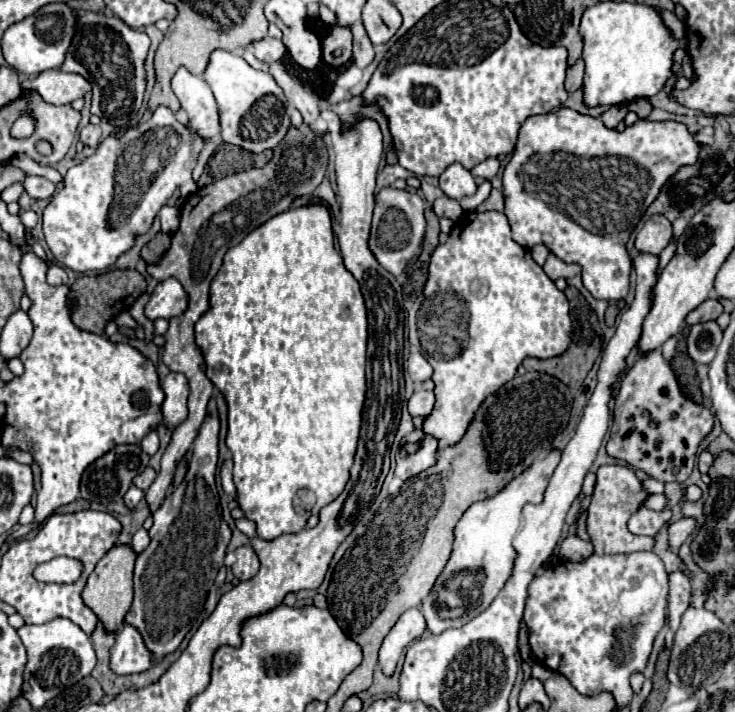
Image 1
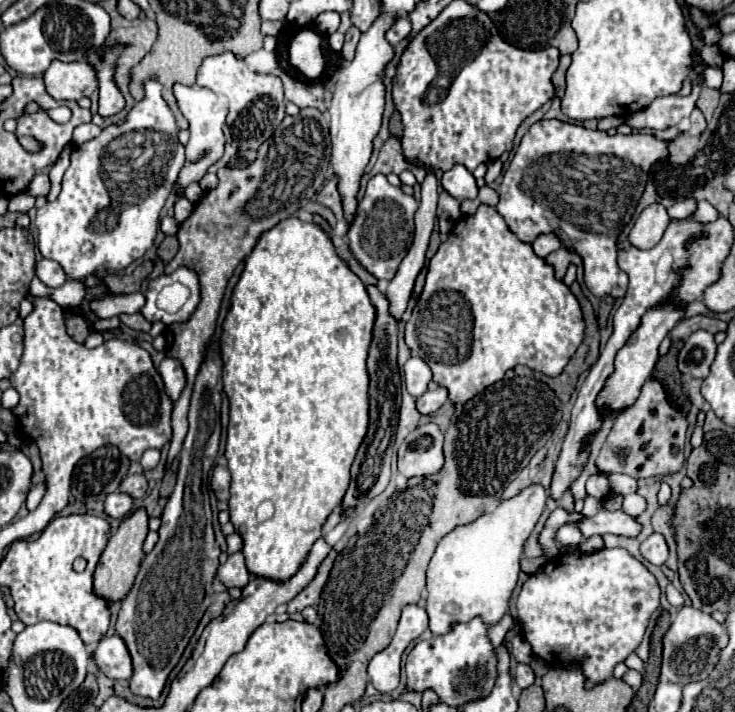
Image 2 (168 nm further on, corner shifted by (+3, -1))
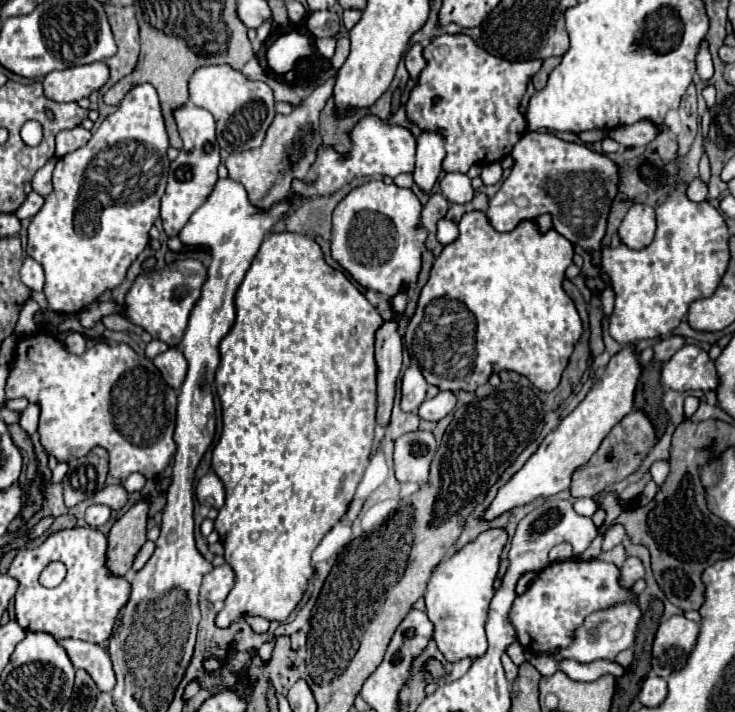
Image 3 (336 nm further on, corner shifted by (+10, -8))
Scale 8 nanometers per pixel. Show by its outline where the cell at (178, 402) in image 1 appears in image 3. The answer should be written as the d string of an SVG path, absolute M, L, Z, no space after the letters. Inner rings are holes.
M168 349L166 353L160 353L154 359L154 365L158 367L158 371L162 373L162 379L174 389L178 391L184 383L186 377L186 359L182 355L182 351L178 349Z

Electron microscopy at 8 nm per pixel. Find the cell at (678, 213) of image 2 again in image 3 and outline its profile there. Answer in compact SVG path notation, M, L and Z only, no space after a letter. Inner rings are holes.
M696 177L696 179L688 185L686 195L688 195L688 199L690 199L690 201L700 203L700 201L704 201L704 199L706 199L706 185Z

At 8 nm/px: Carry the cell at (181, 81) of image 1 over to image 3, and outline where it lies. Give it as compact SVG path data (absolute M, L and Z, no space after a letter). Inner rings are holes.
M186 103L182 107L174 109L174 119L180 131L180 137L184 141L184 147L180 149L180 155L170 165L170 179L166 193L162 195L160 203L160 217L164 223L164 231L168 237L174 237L188 221L188 217L208 199L210 191L214 189L214 183L218 179L216 169L220 165L220 147L216 141L216 123L210 111L196 107L194 103Z

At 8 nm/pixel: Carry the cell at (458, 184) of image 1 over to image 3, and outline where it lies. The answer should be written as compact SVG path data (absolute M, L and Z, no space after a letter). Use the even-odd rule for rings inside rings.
M444 173L444 177L440 179L440 191L450 203L458 203L458 205L470 203L474 197L470 179L464 173Z

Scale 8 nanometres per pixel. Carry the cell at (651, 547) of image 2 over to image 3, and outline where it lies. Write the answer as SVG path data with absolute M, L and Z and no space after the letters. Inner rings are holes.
M628 557L620 567L620 583L624 587L632 587L640 577L644 577L644 565L638 557Z

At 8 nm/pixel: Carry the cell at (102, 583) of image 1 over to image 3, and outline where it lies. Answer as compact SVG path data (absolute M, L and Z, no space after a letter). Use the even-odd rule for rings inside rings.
M148 503L132 505L110 529L106 567L116 577L126 577L132 569L134 557L146 543L146 515Z

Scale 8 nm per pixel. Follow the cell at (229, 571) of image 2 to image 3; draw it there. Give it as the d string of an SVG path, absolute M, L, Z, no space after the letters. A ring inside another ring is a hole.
M224 563L220 567L214 567L202 581L202 593L206 593L208 601L210 603L216 603L216 601L224 601L230 593L230 589L234 587L234 569Z

